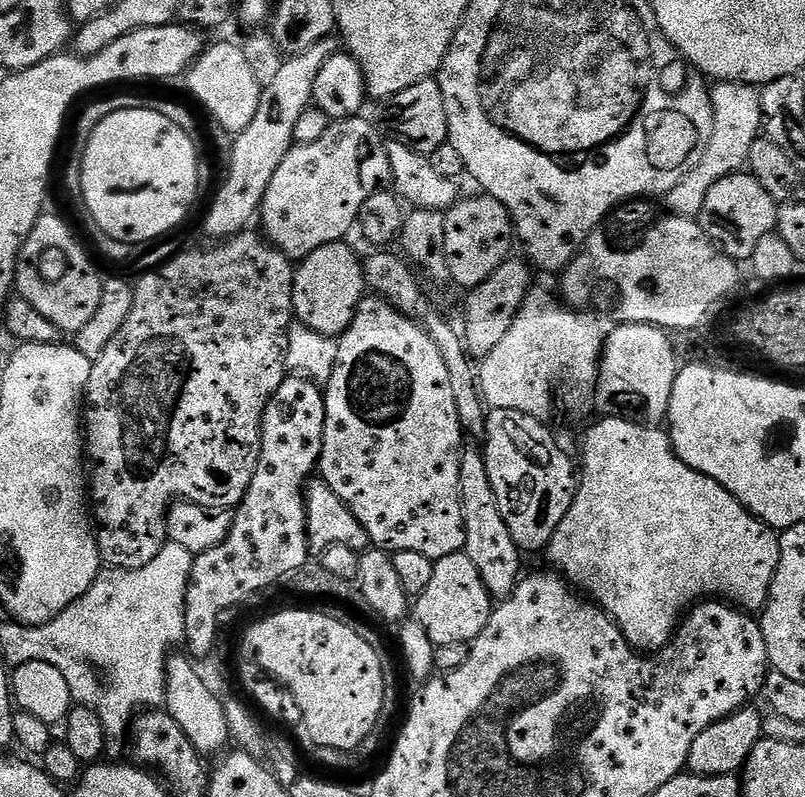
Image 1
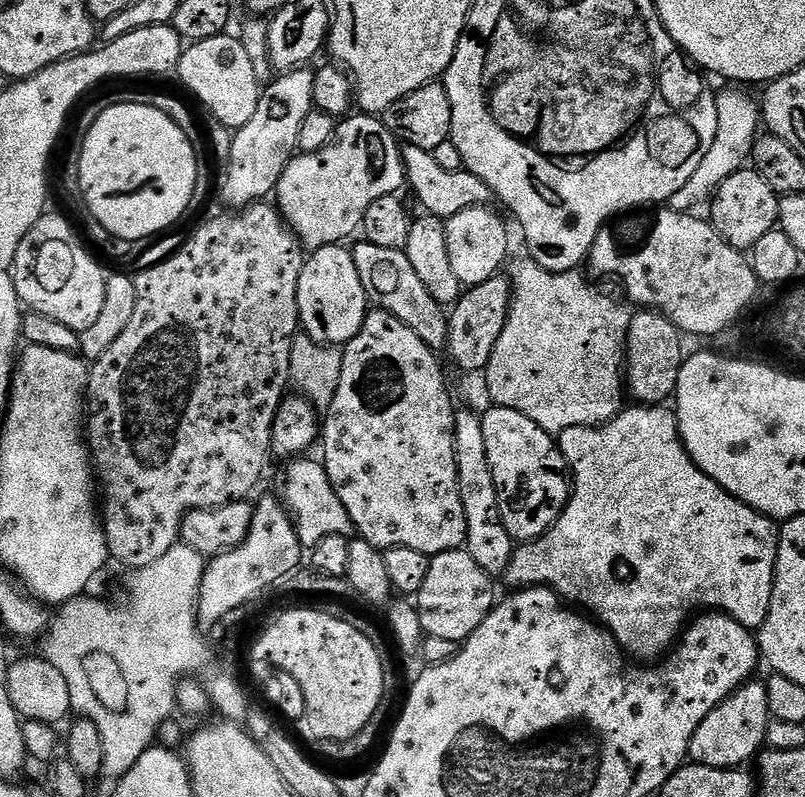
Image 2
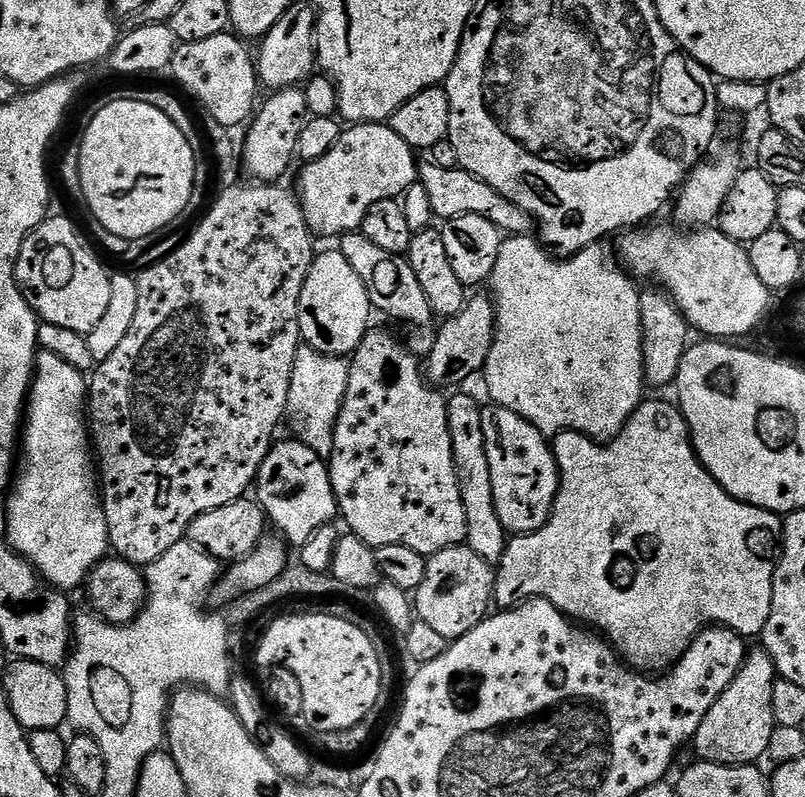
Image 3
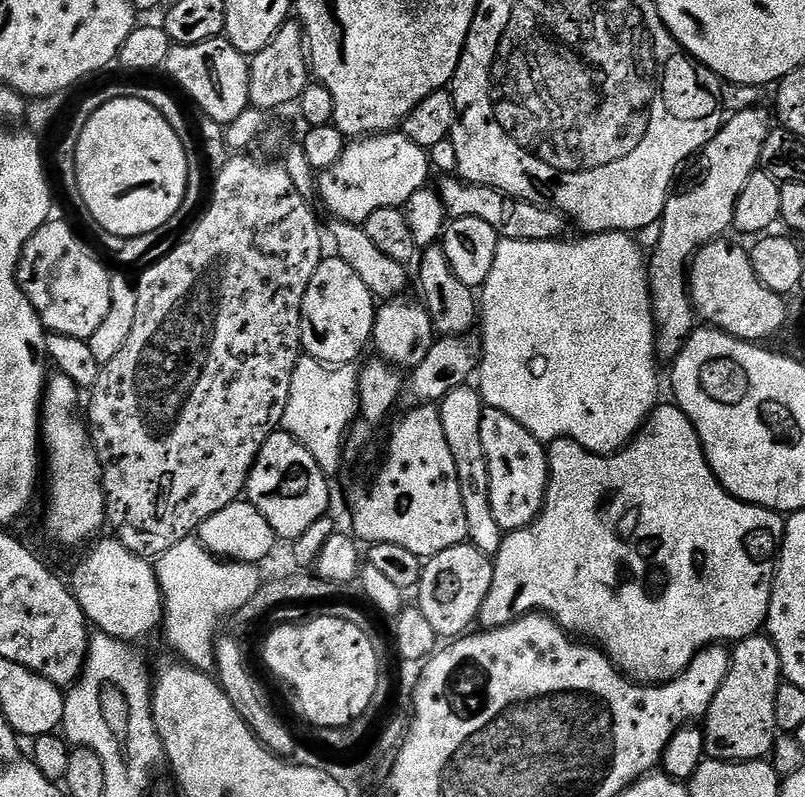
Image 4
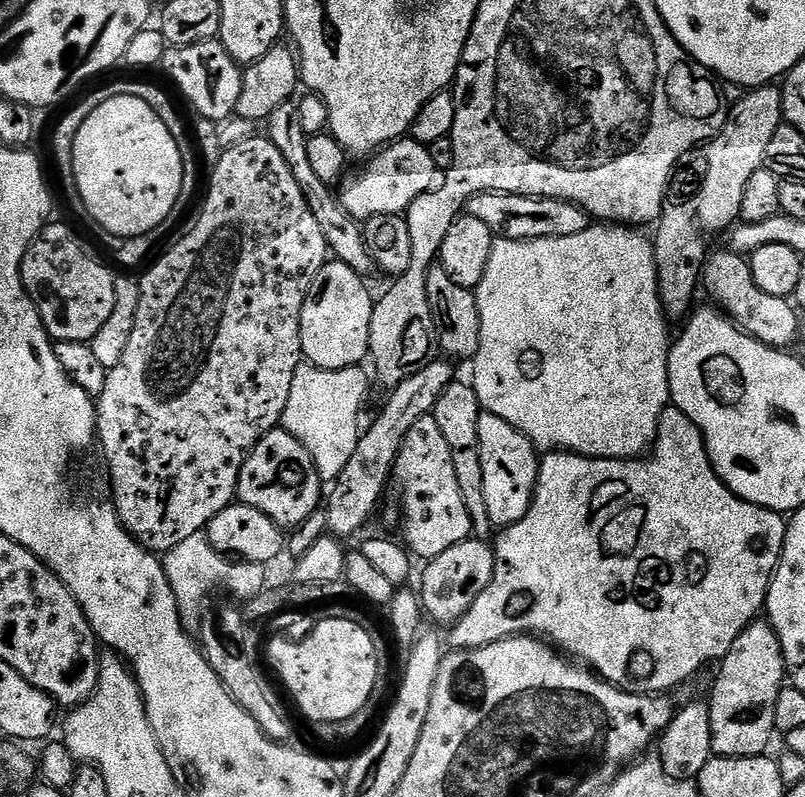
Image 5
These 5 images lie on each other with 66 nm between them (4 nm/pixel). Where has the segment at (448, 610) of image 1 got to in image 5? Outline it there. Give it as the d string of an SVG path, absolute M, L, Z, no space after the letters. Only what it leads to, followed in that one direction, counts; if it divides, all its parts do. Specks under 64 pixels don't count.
M469 538L458 542L458 546L450 546L450 550L438 554L433 560L423 565L424 577L420 580L418 595L424 606L427 617L437 620L440 624L451 626L460 621L474 606L478 594L490 586L492 575L498 563L498 556L492 553L489 541L484 538Z

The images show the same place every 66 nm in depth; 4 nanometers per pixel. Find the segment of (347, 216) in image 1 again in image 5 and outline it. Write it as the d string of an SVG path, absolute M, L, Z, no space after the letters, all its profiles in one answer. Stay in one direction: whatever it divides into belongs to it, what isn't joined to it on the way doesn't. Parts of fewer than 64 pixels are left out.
M401 138L381 148L365 164L368 165L364 172L349 171L338 185L340 205L357 222L369 220L378 214L399 216L407 213L419 196L433 191L438 180L438 170L434 166L434 158L430 158L428 145L419 144L411 138Z

